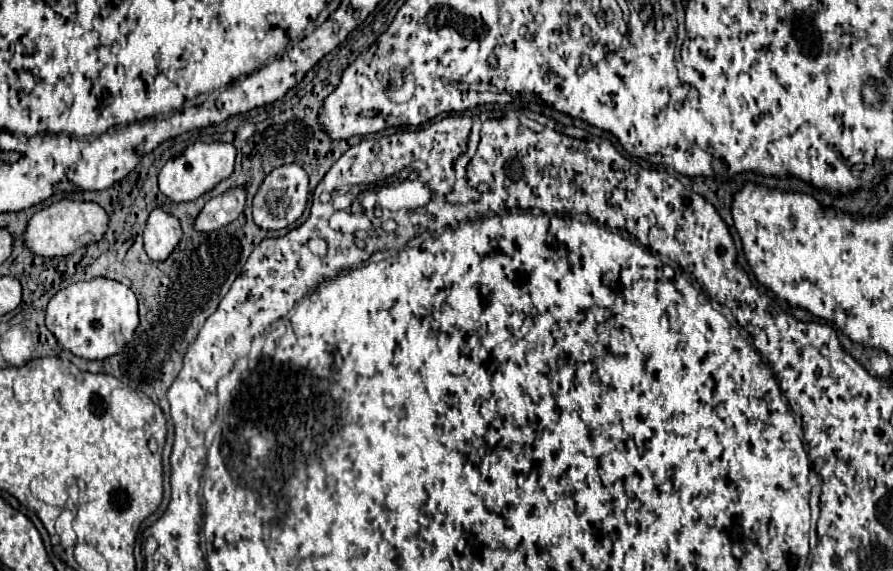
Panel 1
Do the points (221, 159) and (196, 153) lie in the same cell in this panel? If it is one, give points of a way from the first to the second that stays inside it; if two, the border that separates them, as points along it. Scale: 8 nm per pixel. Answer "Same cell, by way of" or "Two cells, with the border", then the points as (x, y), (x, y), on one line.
Same cell, by way of (197, 152)

